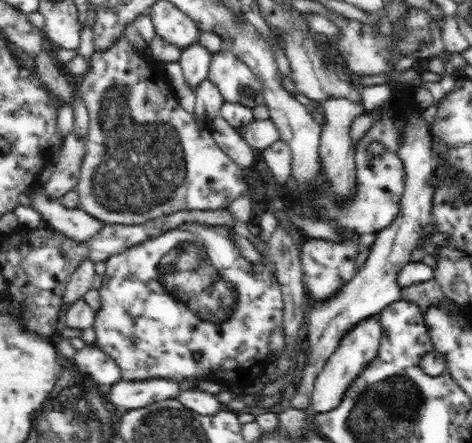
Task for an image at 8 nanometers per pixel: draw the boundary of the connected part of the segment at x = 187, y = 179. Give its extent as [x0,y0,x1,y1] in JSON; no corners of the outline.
[75,39,262,225]

